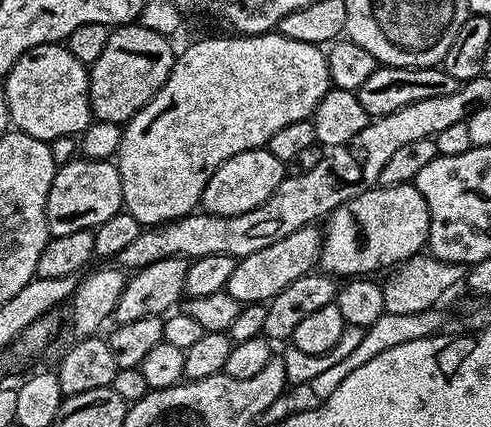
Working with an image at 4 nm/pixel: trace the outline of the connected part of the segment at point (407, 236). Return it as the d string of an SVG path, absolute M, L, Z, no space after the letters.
M416 184L382 185L360 193L355 199L343 203L328 218L323 229L320 268L337 279L352 279L362 275L377 275L380 269L392 270L426 248L429 239L429 212L423 195Z

